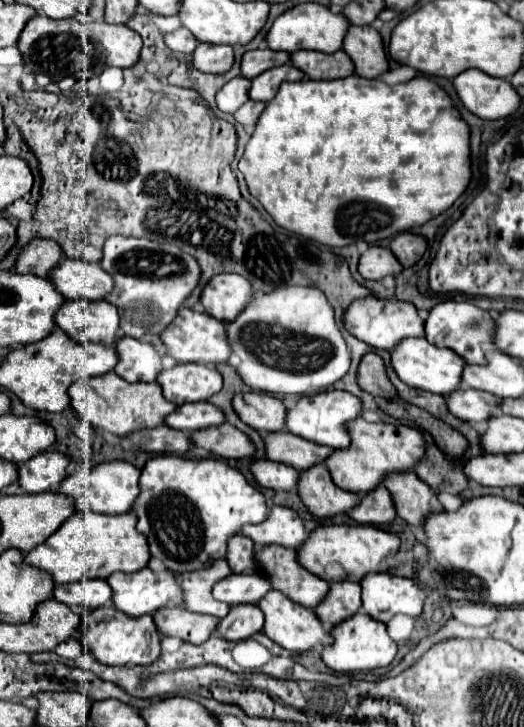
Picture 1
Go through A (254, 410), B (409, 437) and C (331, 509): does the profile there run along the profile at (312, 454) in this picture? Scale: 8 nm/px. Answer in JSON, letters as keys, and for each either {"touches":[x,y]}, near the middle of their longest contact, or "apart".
{"A":{"touches":[275,431]},"B":{"touches":[328,456]},"C":{"touches":[311,467]}}

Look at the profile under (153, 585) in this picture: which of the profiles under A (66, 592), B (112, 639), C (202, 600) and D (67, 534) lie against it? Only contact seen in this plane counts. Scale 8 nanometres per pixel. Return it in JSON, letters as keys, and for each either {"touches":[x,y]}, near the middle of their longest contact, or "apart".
{"A":{"touches":[111,591]},"B":{"touches":[128,614]},"C":{"touches":[181,588]},"D":{"touches":[125,572]}}

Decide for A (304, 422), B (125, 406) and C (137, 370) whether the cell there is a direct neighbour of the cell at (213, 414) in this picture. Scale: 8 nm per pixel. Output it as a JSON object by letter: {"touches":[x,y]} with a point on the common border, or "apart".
{"A":"apart","B":{"touches":[171,412]},"C":"apart"}

